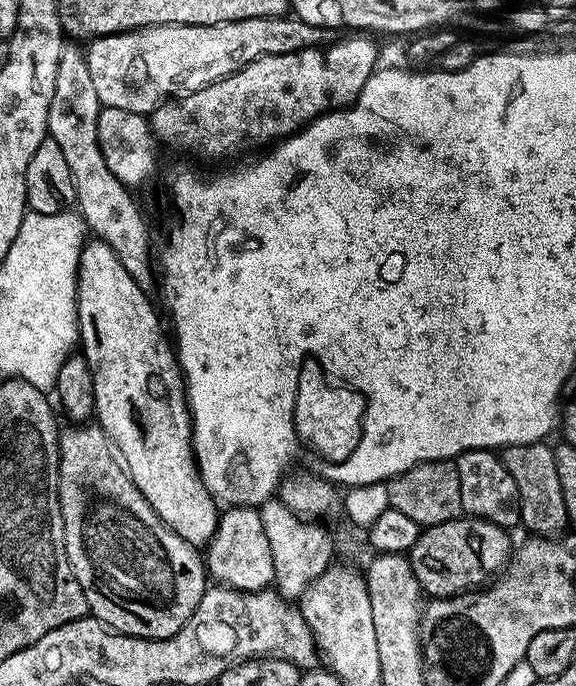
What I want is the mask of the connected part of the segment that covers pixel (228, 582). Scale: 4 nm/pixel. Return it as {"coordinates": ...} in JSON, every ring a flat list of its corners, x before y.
{"coordinates":[[232,506,219,513,216,533,206,546,206,572,217,585,236,588,239,592,263,592,274,581,274,562,270,554,270,538,266,538,264,525,260,523,260,513,252,506]]}

